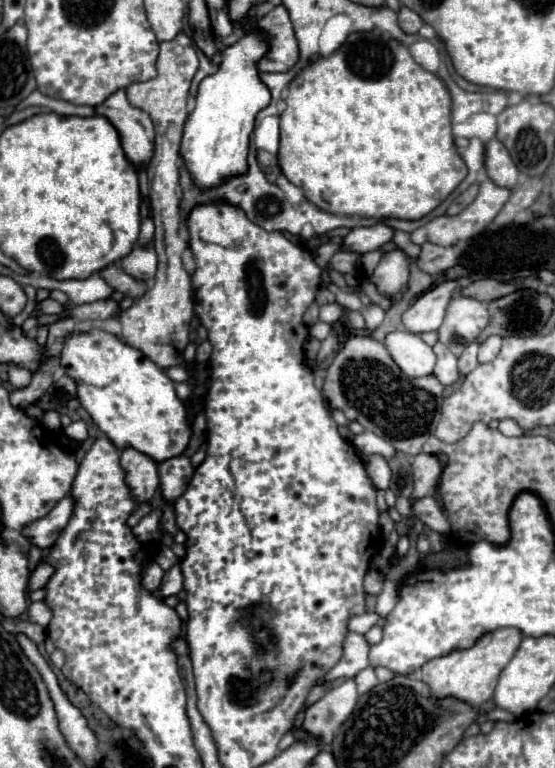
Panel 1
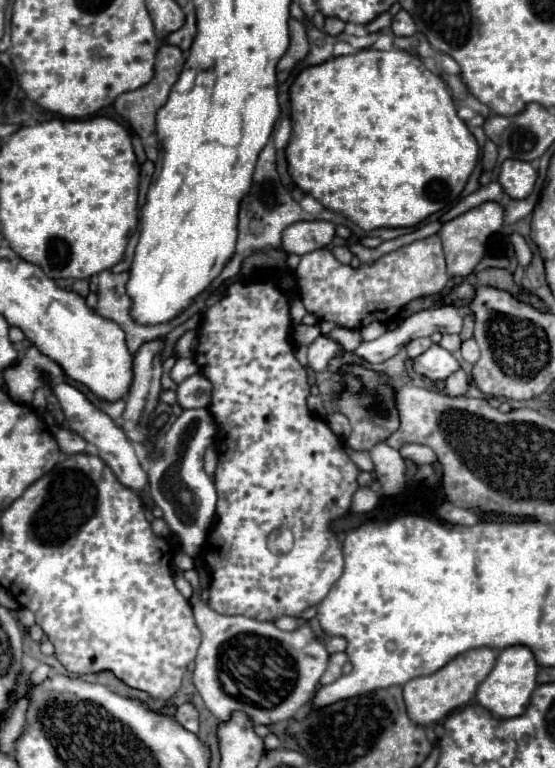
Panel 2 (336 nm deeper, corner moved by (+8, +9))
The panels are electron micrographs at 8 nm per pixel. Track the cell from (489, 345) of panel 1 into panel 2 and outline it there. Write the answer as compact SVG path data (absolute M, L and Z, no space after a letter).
M474 339L464 341L464 343L462 343L462 347L460 347L460 351L462 351L462 357L464 357L466 361L470 361L470 363L476 363L476 361L478 361L478 357L480 357L478 343L476 343Z

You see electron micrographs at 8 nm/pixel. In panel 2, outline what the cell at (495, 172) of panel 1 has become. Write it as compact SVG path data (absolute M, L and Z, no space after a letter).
M506 159L498 173L498 183L504 187L504 193L512 199L526 199L536 183L536 169L530 163L518 159Z

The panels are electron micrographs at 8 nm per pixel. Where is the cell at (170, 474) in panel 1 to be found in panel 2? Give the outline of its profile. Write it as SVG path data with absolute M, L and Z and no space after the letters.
M196 373L178 385L176 395L184 409L208 407L212 397L212 383L202 373Z

